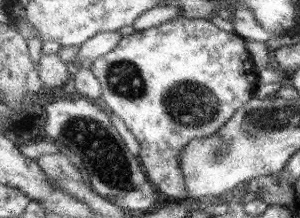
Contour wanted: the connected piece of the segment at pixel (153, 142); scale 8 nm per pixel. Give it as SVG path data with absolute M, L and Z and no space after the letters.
M178 16L158 26L136 30L92 65L92 71L103 85L103 101L108 110L121 118L127 129L141 143L139 159L149 181L163 197L191 202L181 168L181 153L192 140L213 136L229 119L253 99L259 83L258 69L246 49L246 39L235 32L224 31L206 18Z

